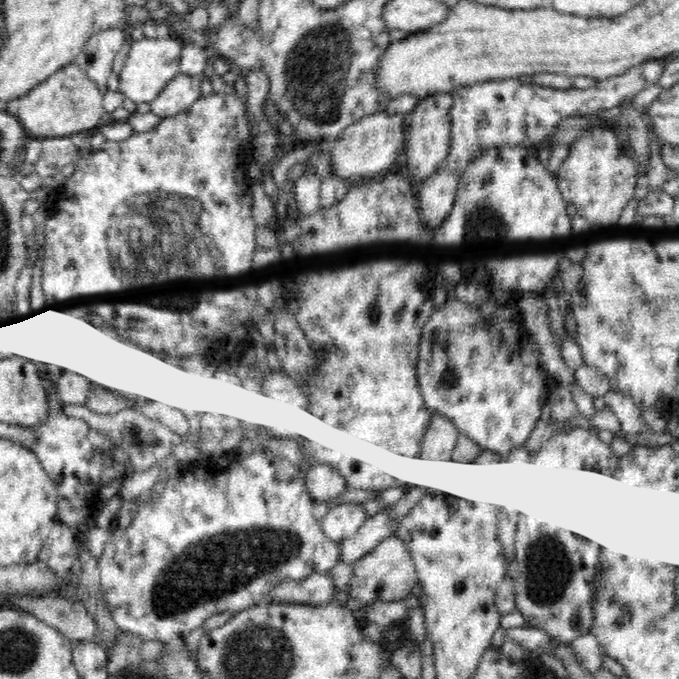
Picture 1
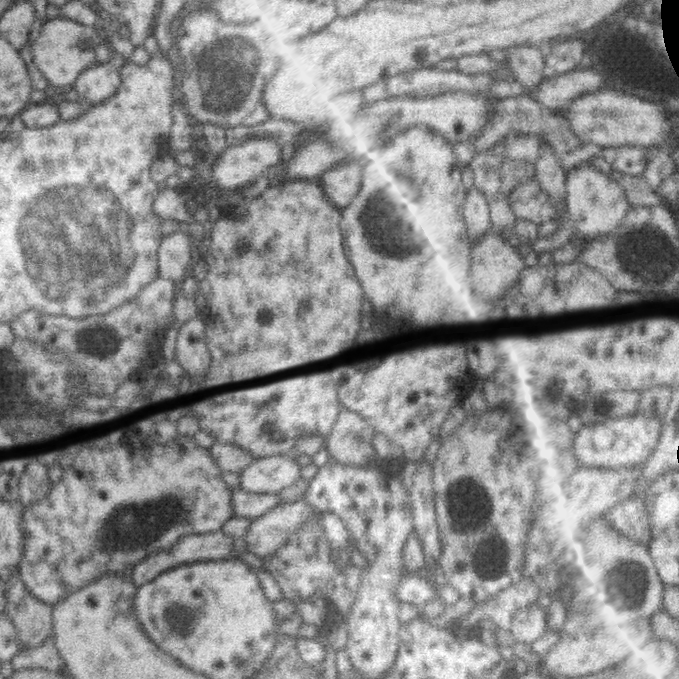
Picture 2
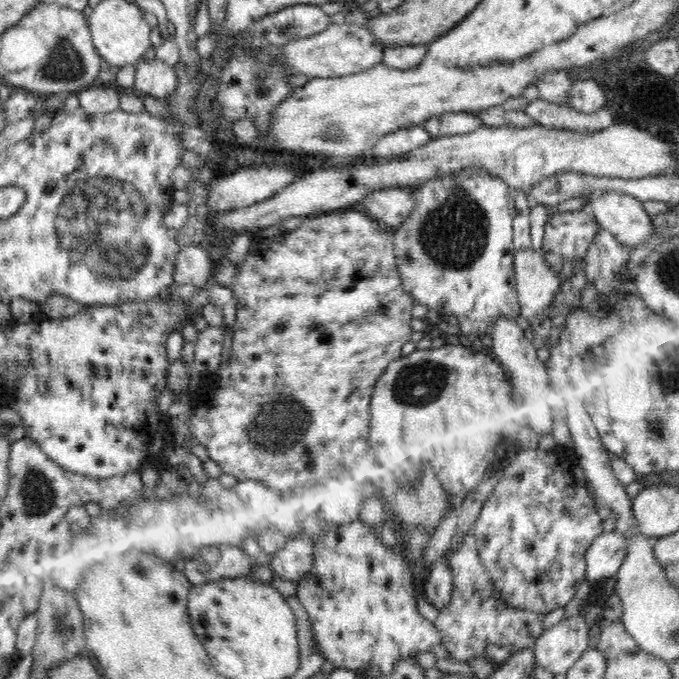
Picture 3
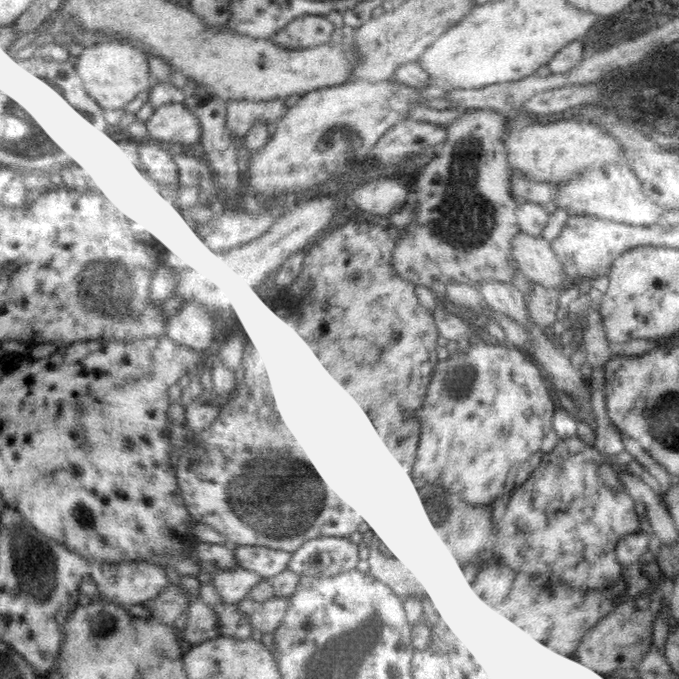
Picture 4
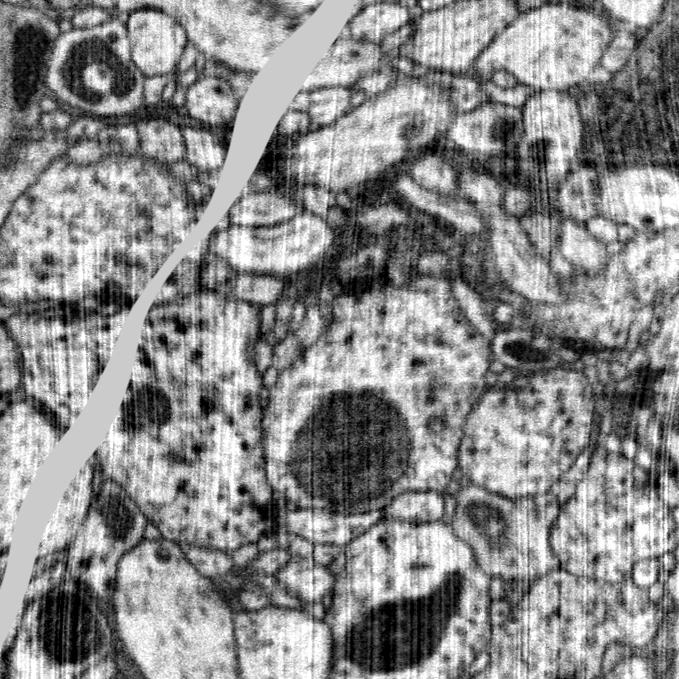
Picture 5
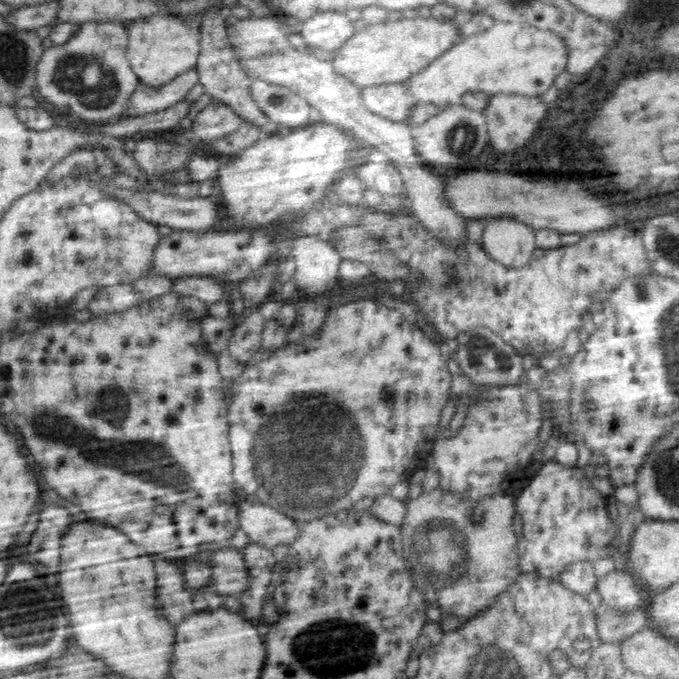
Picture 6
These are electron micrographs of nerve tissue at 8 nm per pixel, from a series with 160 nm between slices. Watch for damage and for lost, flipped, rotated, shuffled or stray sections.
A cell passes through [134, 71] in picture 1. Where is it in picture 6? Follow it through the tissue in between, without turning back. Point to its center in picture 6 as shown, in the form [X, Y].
[160, 48]

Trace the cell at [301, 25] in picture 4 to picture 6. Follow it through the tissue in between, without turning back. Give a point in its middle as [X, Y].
[326, 31]

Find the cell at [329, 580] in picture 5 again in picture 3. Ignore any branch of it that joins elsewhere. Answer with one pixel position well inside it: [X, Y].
[297, 562]

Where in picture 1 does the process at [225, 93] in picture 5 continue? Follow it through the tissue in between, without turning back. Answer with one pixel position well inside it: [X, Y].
[184, 89]

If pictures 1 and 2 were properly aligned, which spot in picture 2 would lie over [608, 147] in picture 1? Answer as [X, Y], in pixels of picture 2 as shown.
[509, 121]

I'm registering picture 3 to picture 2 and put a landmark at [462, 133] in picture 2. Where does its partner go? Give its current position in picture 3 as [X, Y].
[511, 163]

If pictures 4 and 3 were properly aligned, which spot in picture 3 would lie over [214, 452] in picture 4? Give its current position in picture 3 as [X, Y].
[219, 394]

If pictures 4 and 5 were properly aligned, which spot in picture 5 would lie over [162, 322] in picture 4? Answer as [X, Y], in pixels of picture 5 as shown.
[241, 270]

